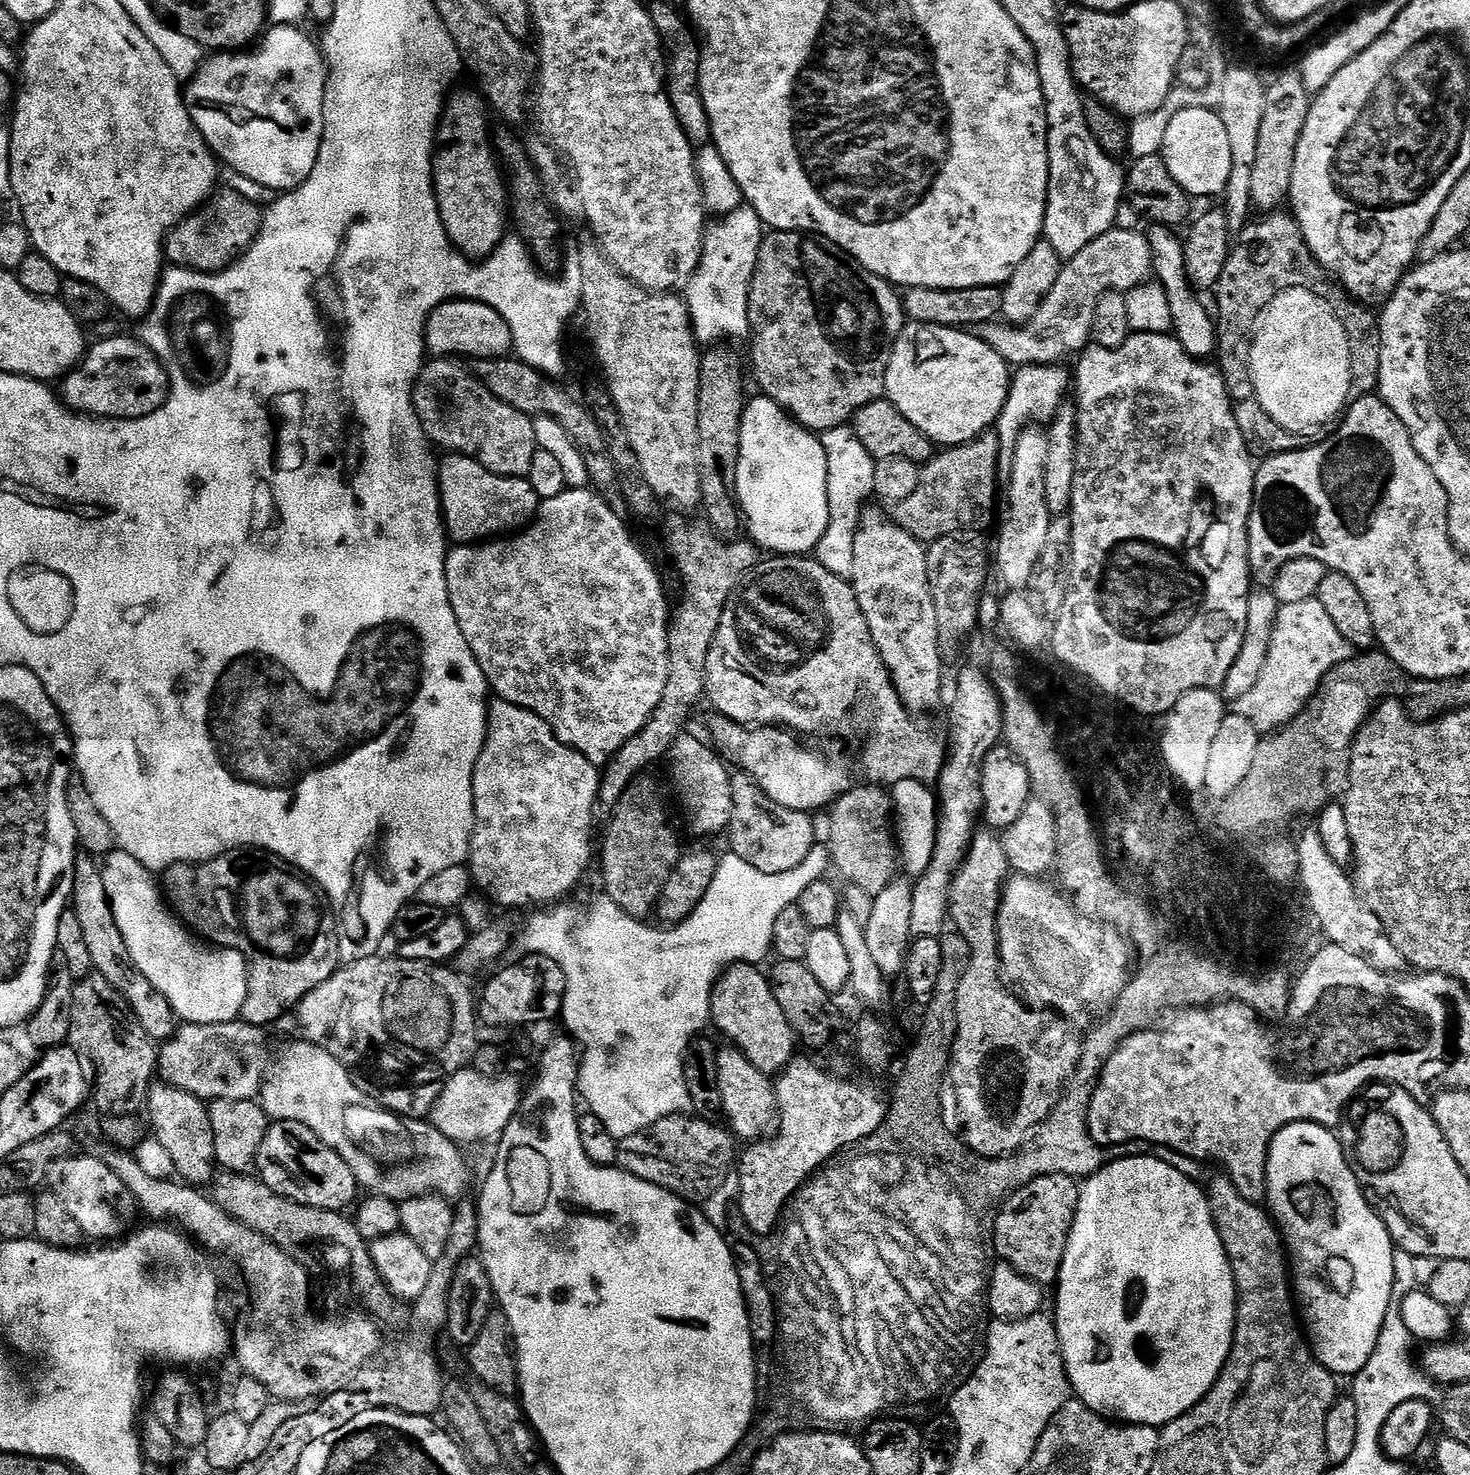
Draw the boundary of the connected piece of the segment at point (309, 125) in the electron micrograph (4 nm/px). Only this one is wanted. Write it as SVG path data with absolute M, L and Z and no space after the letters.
M288 24L272 26L263 33L260 48L216 54L205 59L199 72L187 81L183 93L190 118L213 153L225 165L228 163L231 171L246 174L246 178L262 182L262 186L277 194L291 192L310 178L324 137L324 91L328 69L321 45L317 41L315 44L304 30Z

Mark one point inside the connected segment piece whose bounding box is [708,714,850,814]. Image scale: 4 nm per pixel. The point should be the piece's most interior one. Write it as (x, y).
(795, 776)

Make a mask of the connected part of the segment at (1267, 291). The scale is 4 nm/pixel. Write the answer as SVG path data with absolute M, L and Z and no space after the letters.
M1277 210L1256 219L1253 219L1244 231L1235 237L1232 250L1228 254L1228 261L1220 275L1220 281L1214 289L1214 295L1216 295L1214 319L1216 322L1216 352L1218 357L1220 356L1218 367L1228 387L1228 397L1232 400L1238 430L1242 430L1242 438L1253 457L1267 458L1283 452L1297 452L1299 448L1308 448L1312 444L1321 444L1357 396L1367 396L1377 391L1380 383L1380 326L1377 313L1371 307L1353 300L1316 261L1310 246L1306 246L1306 238L1295 216L1287 211Z

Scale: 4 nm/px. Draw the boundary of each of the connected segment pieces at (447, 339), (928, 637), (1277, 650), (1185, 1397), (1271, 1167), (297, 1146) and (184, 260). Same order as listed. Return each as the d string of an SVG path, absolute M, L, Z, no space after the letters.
M447 300L445 304L439 304L424 327L424 346L436 358L476 356L477 361L508 356L514 348L510 326L506 326L502 314L473 300Z
M865 507L860 517L860 529L856 532L854 538L854 574L850 578L850 583L858 598L858 606L866 618L866 626L870 626L870 634L886 670L892 675L892 685L896 688L896 693L900 695L900 701L904 703L905 708L913 714L919 712L928 712L940 700L940 659L942 653L940 650L940 639L938 638L938 617L934 610L934 598L930 594L930 582L928 581L928 549L907 532L902 530L895 519L883 516L876 508Z
M1313 598L1306 602L1281 604L1277 620L1274 622L1269 653L1266 654L1262 674L1259 675L1258 682L1242 698L1231 701L1231 715L1246 718L1246 722L1250 722L1262 734L1271 734L1289 724L1297 714L1304 711L1309 700L1320 691L1320 686L1327 676L1342 662L1352 659L1353 655L1352 645L1346 642L1346 638L1342 638L1342 634L1338 634L1338 629L1334 626L1330 614L1326 614L1322 602Z
M1148 1154L1148 1156L1128 1156L1125 1160L1116 1160L1105 1163L1104 1167L1094 1175L1087 1177L1080 1184L1080 1201L1078 1202L1078 1210L1076 1217L1072 1223L1072 1229L1068 1235L1068 1245L1066 1246L1066 1254L1064 1261L1060 1264L1060 1279L1056 1292L1056 1312L1054 1311L1054 1319L1056 1321L1056 1333L1060 1339L1060 1353L1064 1359L1066 1366L1066 1374L1068 1375L1068 1382L1071 1391L1074 1393L1075 1399L1087 1406L1090 1410L1099 1412L1100 1415L1111 1418L1116 1422L1123 1422L1126 1424L1145 1424L1151 1428L1163 1429L1164 1425L1174 1422L1182 1414L1186 1414L1195 1406L1199 1400L1209 1392L1214 1386L1214 1382L1220 1376L1220 1371L1224 1369L1224 1363L1228 1360L1228 1355L1232 1349L1232 1339L1234 1338L1234 1330L1236 1329L1236 1283L1234 1282L1234 1274L1232 1267L1228 1261L1226 1250L1222 1246L1222 1238L1216 1229L1216 1223L1212 1217L1212 1211L1208 1205L1208 1198L1205 1189L1201 1187L1197 1181L1186 1178L1186 1174L1178 1174L1178 1170L1174 1170L1174 1166L1166 1166L1166 1162L1159 1160L1155 1154Z
M1302 1122L1286 1126L1272 1139L1268 1151L1266 1204L1287 1244L1290 1276L1306 1325L1306 1339L1316 1361L1337 1378L1354 1378L1370 1361L1374 1348L1379 1345L1379 1332L1386 1314L1394 1304L1394 1236L1388 1233L1383 1218L1368 1205L1367 1199L1369 1197L1352 1173L1352 1164L1344 1154L1340 1137L1333 1129Z
M277 1120L269 1123L254 1168L259 1179L270 1186L270 1190L302 1206L339 1212L347 1209L346 1206L352 1199L357 1199L358 1185L354 1170L350 1170L350 1166L346 1166L339 1154L330 1150L330 1146L326 1146L326 1142L322 1142L322 1138L314 1134L314 1130L298 1122Z
M221 187L209 203L168 233L164 242L167 263L195 272L222 272L252 247L260 233L261 219L261 205L246 202L242 194L230 187Z

